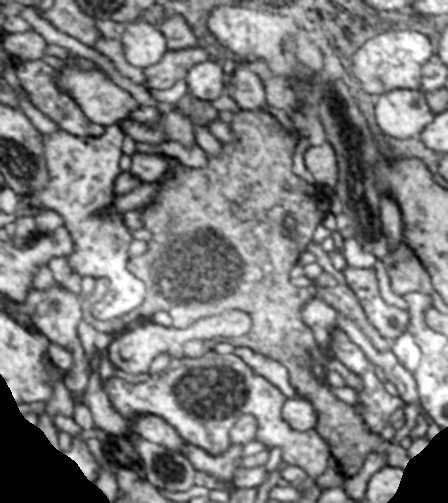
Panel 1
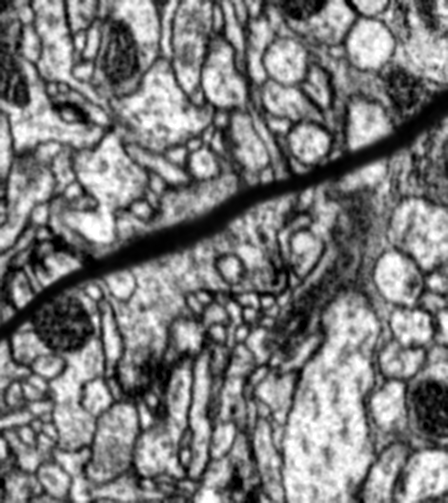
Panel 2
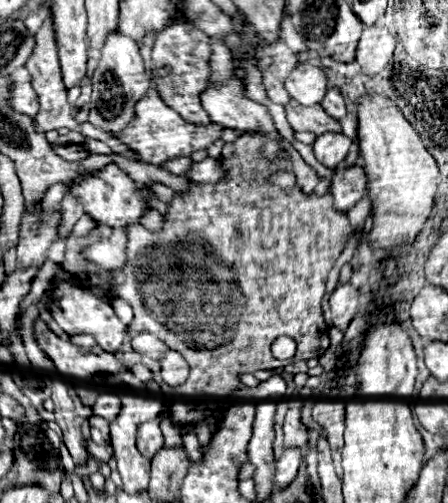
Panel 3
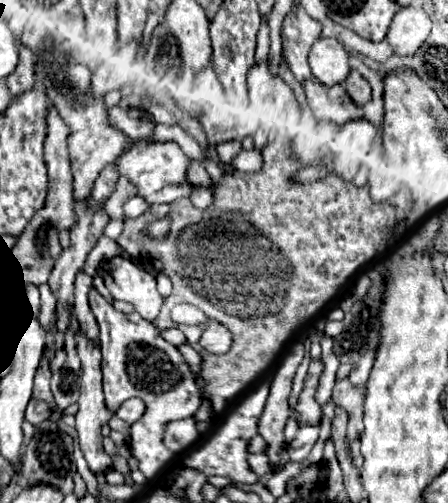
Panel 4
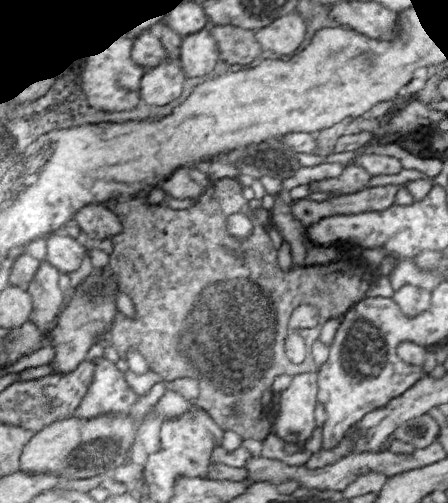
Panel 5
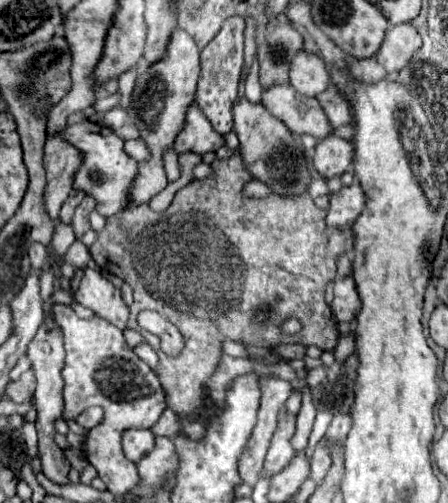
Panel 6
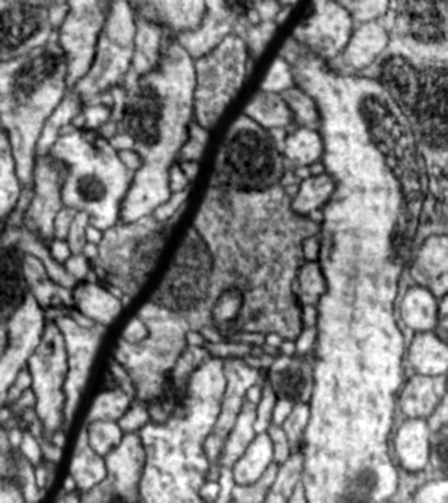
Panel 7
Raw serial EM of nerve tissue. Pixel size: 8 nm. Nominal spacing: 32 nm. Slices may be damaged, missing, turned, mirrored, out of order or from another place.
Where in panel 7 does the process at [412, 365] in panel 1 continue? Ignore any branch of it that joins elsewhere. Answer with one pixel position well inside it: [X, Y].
[250, 467]

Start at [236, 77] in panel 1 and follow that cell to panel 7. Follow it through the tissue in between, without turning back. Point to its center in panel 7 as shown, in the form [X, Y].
[315, 192]

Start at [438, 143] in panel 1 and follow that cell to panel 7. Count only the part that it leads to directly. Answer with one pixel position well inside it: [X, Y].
[429, 355]

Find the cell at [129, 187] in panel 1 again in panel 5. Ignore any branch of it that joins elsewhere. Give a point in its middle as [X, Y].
[140, 383]

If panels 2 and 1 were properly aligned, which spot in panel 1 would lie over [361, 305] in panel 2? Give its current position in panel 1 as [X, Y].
[395, 155]

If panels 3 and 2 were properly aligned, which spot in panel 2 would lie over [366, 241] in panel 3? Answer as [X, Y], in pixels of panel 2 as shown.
[324, 194]

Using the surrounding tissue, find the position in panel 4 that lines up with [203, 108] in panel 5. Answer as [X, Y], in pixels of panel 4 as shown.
[428, 296]

